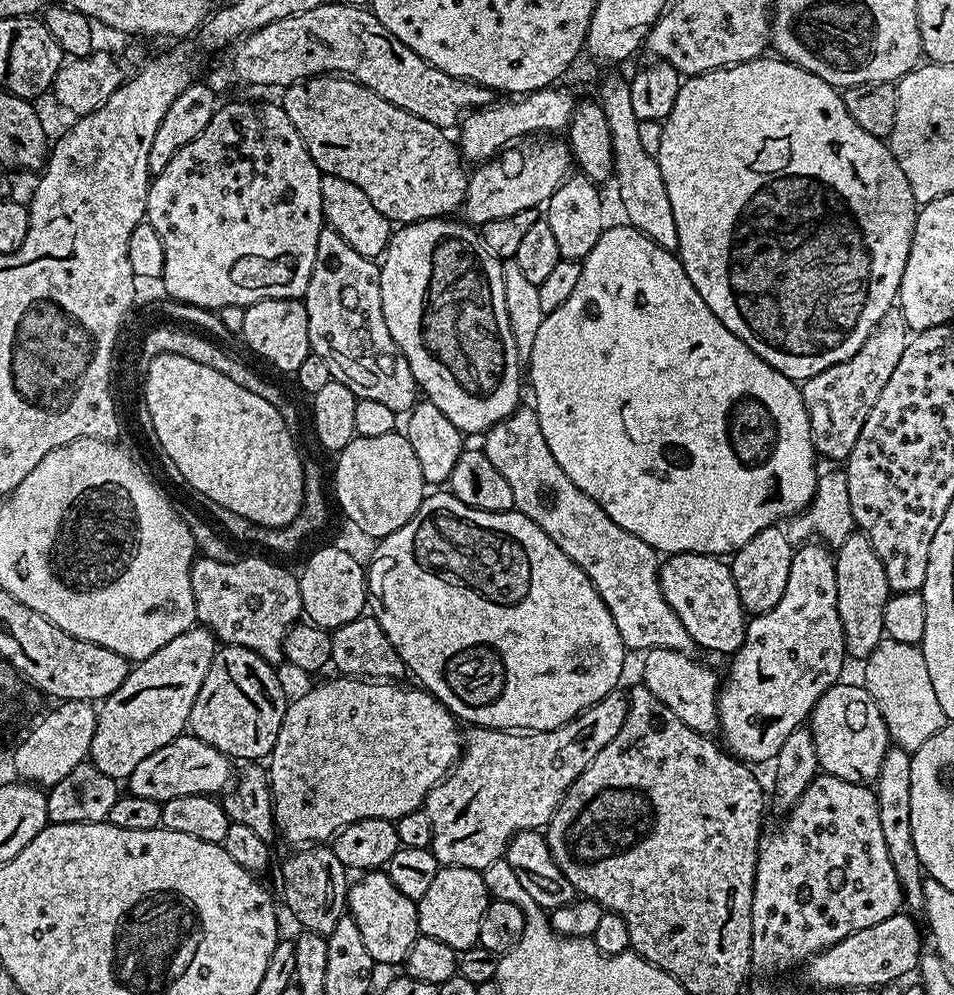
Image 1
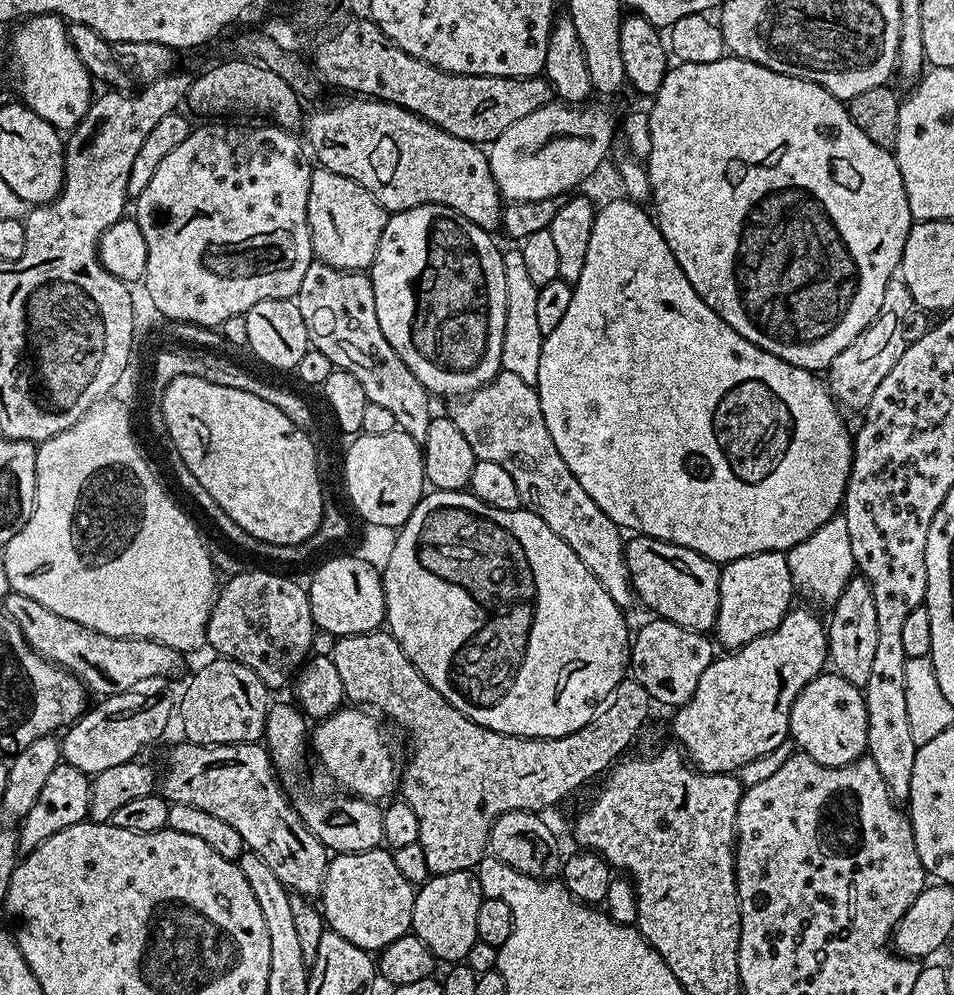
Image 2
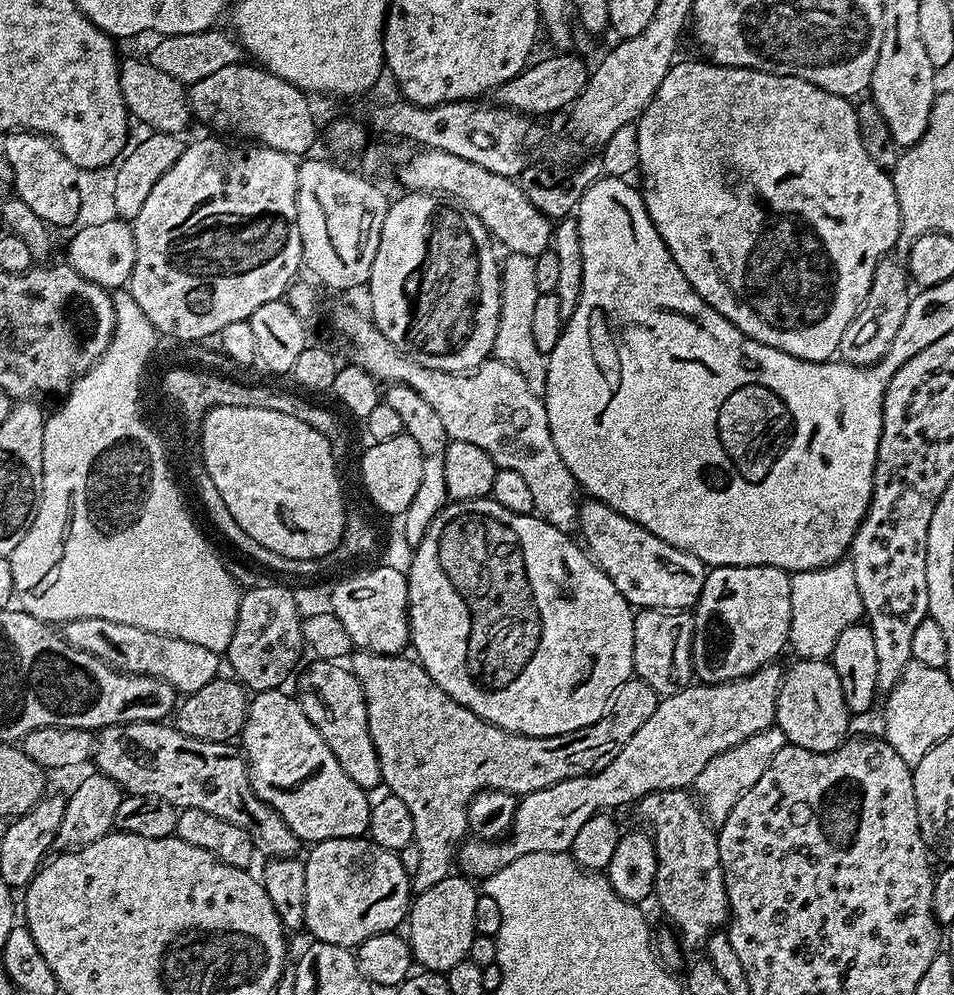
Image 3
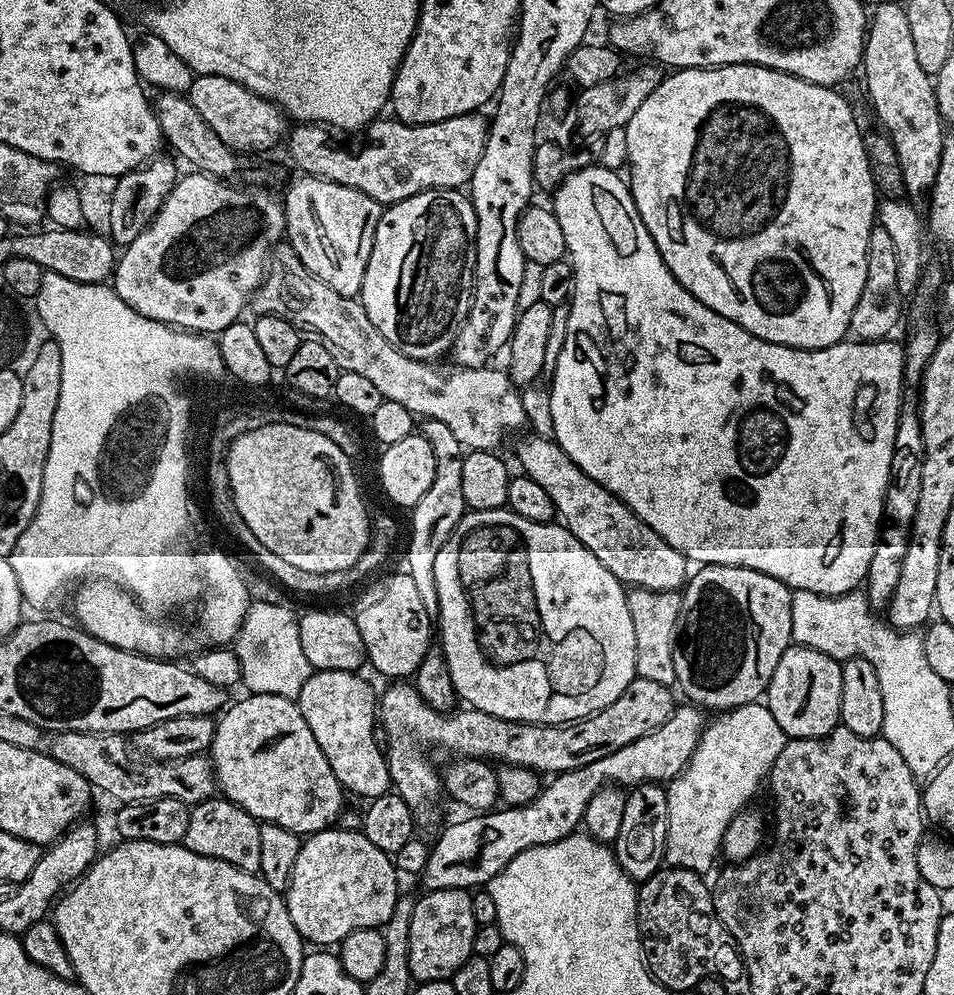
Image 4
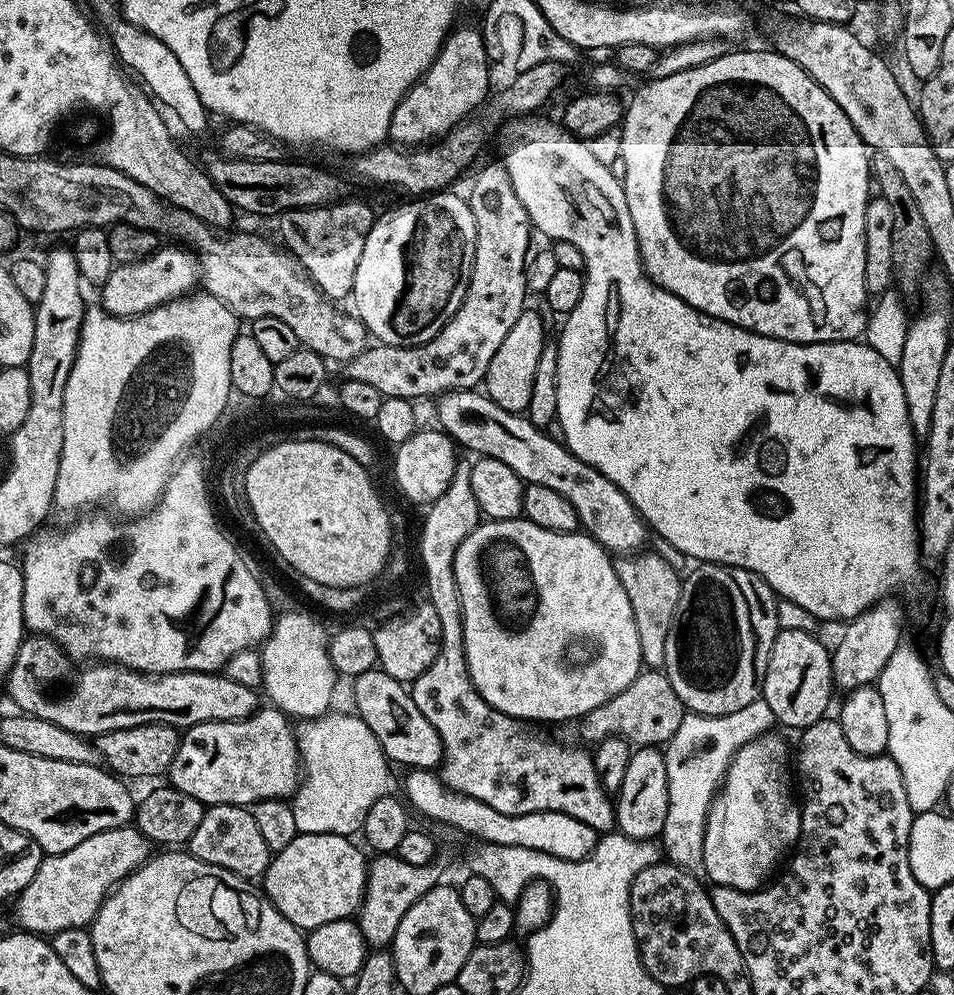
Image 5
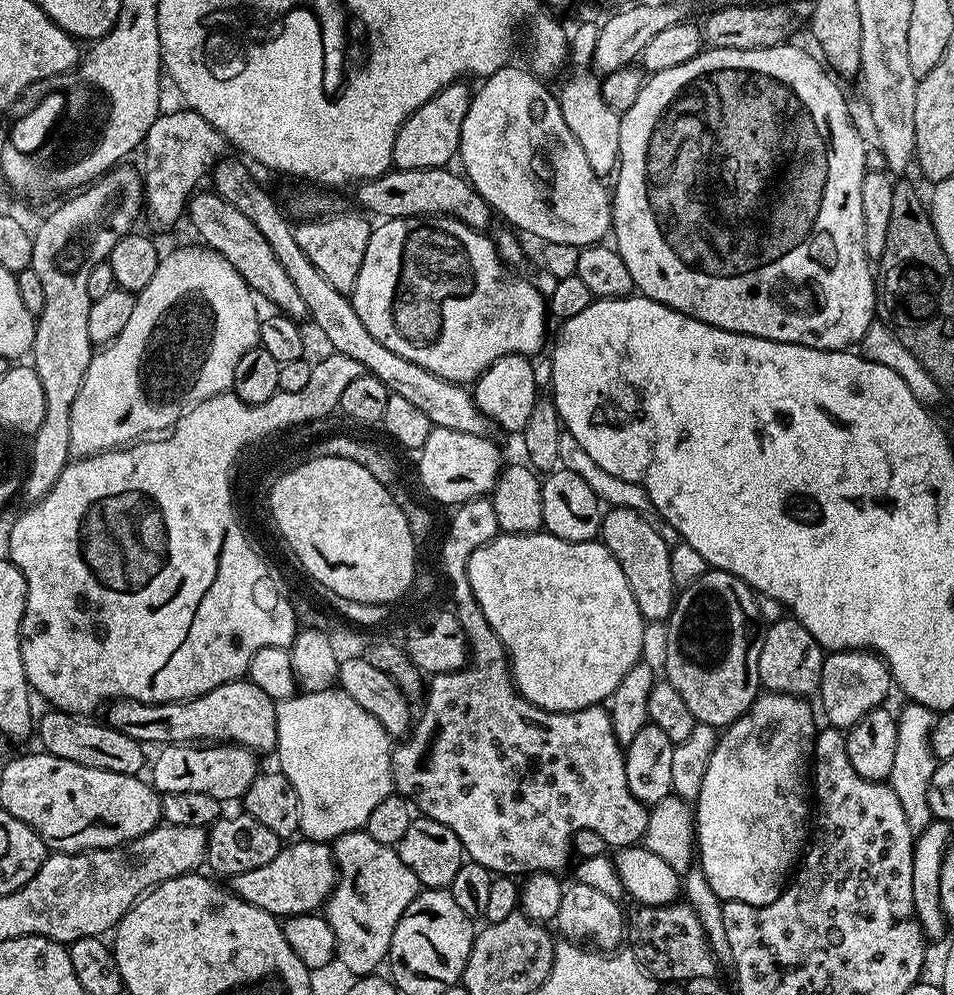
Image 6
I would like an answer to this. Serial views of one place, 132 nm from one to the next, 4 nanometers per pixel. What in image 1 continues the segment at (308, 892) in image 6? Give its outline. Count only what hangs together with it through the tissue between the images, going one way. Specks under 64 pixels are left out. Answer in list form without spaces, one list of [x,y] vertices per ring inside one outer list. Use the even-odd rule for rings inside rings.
[[[368,870],[361,876],[364,877],[348,889],[347,911],[354,922],[358,922],[362,942],[366,942],[366,950],[377,965],[403,965],[410,954],[410,946],[414,946],[416,937],[421,935],[416,913],[417,901],[406,898],[406,894],[402,894],[402,890],[390,882],[387,871]]]

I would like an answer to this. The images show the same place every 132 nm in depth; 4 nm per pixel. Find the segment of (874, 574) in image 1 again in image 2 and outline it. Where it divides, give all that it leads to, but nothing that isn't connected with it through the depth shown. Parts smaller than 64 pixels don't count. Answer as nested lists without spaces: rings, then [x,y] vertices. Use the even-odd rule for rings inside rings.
[[[854,578],[842,590],[831,612],[832,621],[829,619],[826,624],[826,656],[830,661],[831,671],[846,678],[846,682],[850,682],[856,688],[863,689],[866,678],[870,678],[874,653],[878,647],[878,618],[874,615],[874,594],[870,594],[870,586],[863,578]]]

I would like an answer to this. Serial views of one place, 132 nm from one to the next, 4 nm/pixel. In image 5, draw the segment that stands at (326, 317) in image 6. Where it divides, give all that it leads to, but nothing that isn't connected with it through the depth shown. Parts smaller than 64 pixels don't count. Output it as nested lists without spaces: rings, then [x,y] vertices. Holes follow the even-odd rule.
[[[480,390],[445,392],[435,404],[436,416],[440,419],[439,427],[447,432],[459,447],[461,444],[462,447],[469,448],[470,451],[476,452],[477,457],[489,456],[506,462],[506,466],[510,466],[510,470],[514,470],[514,474],[518,474],[525,485],[537,484],[550,486],[550,490],[558,490],[558,494],[562,494],[562,498],[566,498],[566,502],[574,506],[574,514],[578,514],[580,519],[580,528],[587,535],[593,536],[608,553],[630,556],[647,545],[644,543],[647,542],[648,536],[650,537],[650,529],[636,507],[628,501],[626,494],[622,494],[622,490],[618,490],[618,486],[614,486],[614,482],[610,482],[610,478],[603,476],[594,466],[579,460],[563,443],[550,438],[545,429],[534,427],[527,415],[502,410],[502,406],[498,406]]]

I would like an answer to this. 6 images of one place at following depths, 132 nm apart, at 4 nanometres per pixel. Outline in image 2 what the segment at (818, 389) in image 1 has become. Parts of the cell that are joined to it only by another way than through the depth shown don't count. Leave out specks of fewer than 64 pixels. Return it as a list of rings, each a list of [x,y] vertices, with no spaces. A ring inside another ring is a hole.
[[[894,278],[886,286],[886,294],[882,294],[882,306],[870,326],[862,334],[858,334],[858,338],[854,338],[854,342],[850,342],[850,346],[846,346],[846,350],[842,350],[842,354],[838,354],[838,358],[834,358],[834,362],[828,365],[828,390],[845,409],[867,408],[870,398],[874,398],[874,390],[878,390],[878,385],[882,383],[882,378],[886,378],[886,374],[894,370],[894,362],[902,358],[906,347],[904,323],[912,310],[914,311],[914,303],[906,282],[901,278]]]

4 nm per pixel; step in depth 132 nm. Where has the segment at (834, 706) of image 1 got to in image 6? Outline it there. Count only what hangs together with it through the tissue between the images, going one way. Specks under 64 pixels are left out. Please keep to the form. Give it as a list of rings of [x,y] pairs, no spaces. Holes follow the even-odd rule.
[[[782,618],[767,625],[762,642],[762,654],[758,654],[758,674],[761,685],[770,692],[785,692],[791,696],[808,698],[819,689],[824,665],[825,649],[812,637],[810,630],[795,618]]]

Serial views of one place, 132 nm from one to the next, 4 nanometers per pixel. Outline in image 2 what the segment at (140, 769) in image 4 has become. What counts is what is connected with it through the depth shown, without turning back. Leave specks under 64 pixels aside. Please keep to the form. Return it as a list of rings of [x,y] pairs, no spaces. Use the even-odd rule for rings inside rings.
[[[260,742],[179,743],[169,750],[168,765],[164,772],[162,768],[158,780],[164,799],[182,806],[198,806],[198,810],[206,810],[206,814],[215,814],[222,822],[230,822],[230,826],[242,834],[245,849],[258,854],[289,893],[305,898],[319,897],[324,889],[329,849],[302,822],[293,801],[284,797],[267,747]]]

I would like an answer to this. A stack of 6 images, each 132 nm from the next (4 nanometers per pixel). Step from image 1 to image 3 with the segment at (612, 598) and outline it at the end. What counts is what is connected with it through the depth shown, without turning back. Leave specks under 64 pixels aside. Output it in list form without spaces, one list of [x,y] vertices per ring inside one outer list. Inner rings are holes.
[[[344,308],[336,316],[336,328],[352,343],[351,363],[365,368],[376,381],[385,385],[405,384],[410,386],[422,396],[430,407],[438,413],[442,426],[446,426],[446,434],[454,440],[470,442],[481,450],[486,450],[490,458],[496,463],[497,468],[514,470],[526,481],[531,497],[534,498],[534,512],[547,524],[561,528],[566,533],[571,533],[578,524],[578,485],[576,479],[570,474],[566,462],[558,454],[554,446],[552,431],[548,425],[548,412],[544,409],[541,397],[534,395],[530,386],[526,386],[526,378],[514,370],[514,366],[506,366],[506,362],[489,358],[476,365],[467,372],[447,372],[446,370],[434,370],[414,362],[405,352],[399,352],[384,335],[381,334],[376,325],[372,323],[367,315],[355,312],[352,308]]]

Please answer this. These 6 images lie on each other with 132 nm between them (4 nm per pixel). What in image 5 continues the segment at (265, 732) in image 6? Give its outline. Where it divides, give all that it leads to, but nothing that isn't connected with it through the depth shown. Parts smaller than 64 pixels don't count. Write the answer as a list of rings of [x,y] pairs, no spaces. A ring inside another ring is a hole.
[[[29,635],[20,645],[14,666],[8,675],[8,696],[20,707],[17,709],[23,715],[54,722],[54,726],[62,726],[85,738],[95,738],[103,732],[126,730],[130,726],[143,724],[169,724],[171,728],[187,730],[195,724],[211,720],[245,720],[258,708],[257,689],[230,682],[230,678],[214,672],[167,672],[164,676],[149,676],[147,672],[135,672],[132,668],[121,668],[119,664],[92,662],[72,676],[72,667],[72,658],[49,636]]]

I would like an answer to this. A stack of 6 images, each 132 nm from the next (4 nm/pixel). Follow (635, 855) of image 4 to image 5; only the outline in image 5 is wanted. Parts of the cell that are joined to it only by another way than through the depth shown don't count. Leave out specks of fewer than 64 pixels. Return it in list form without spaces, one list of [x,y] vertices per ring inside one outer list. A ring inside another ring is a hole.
[[[640,746],[633,751],[614,807],[619,835],[655,841],[663,833],[666,810],[670,810],[670,786],[666,782],[666,758],[659,747]]]

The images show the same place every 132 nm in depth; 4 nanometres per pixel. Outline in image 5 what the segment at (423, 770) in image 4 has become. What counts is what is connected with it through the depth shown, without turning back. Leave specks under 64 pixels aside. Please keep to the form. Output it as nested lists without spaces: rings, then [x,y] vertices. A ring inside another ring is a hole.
[[[642,670],[614,698],[610,698],[602,706],[590,710],[581,716],[575,725],[576,732],[588,746],[595,746],[610,736],[621,736],[632,746],[664,746],[678,726],[682,726],[682,718],[686,709],[682,698],[670,686],[670,678],[662,670]],[[588,743],[588,744],[587,744]]]

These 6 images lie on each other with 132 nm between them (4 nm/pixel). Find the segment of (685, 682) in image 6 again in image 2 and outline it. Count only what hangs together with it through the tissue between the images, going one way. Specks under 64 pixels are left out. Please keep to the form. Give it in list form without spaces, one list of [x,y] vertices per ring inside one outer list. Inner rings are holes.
[[[759,552],[729,560],[720,568],[720,601],[714,640],[724,650],[735,650],[774,630],[793,607],[794,589],[788,557],[783,552]]]

